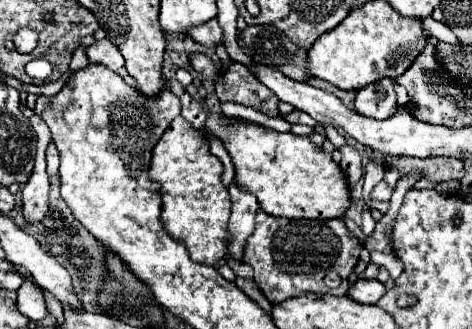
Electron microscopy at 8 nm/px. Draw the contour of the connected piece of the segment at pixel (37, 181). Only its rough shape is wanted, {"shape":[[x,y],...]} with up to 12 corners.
{"shape":[[31,117],[37,133],[37,159],[21,189],[21,211],[39,223],[49,209],[45,149],[51,133],[43,119]]}

